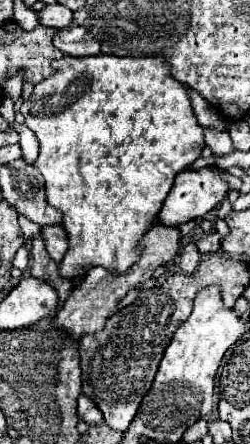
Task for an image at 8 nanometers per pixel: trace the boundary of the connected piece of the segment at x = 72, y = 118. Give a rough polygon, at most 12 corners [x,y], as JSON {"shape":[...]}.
{"shape":[[165,57],[55,59],[21,105],[61,277],[139,259],[205,147]]}

